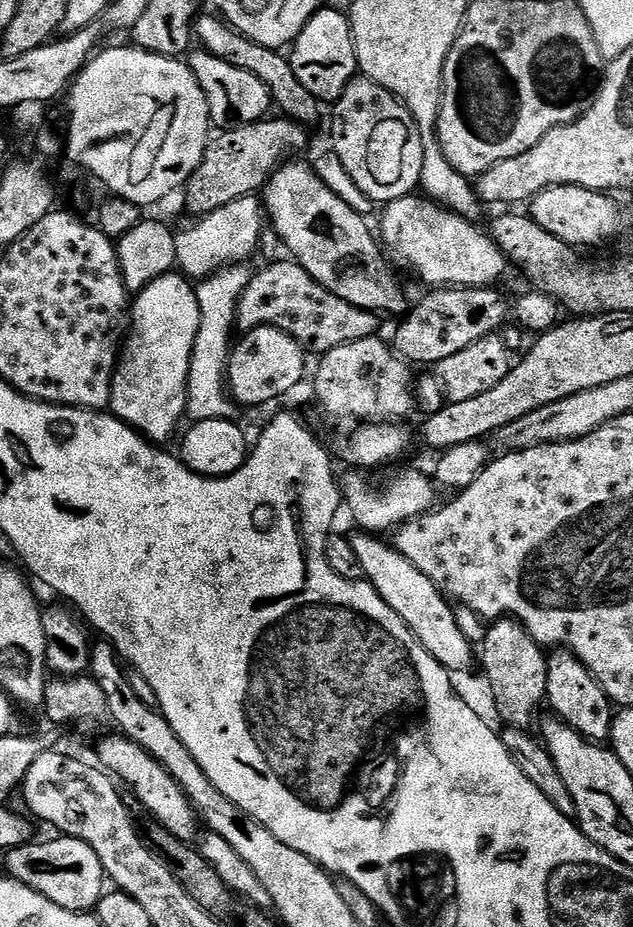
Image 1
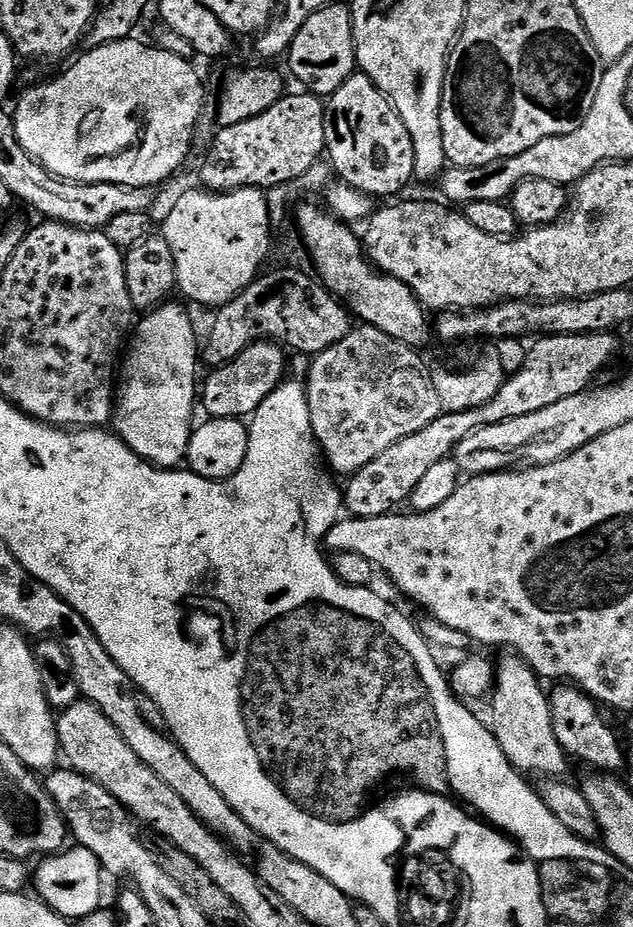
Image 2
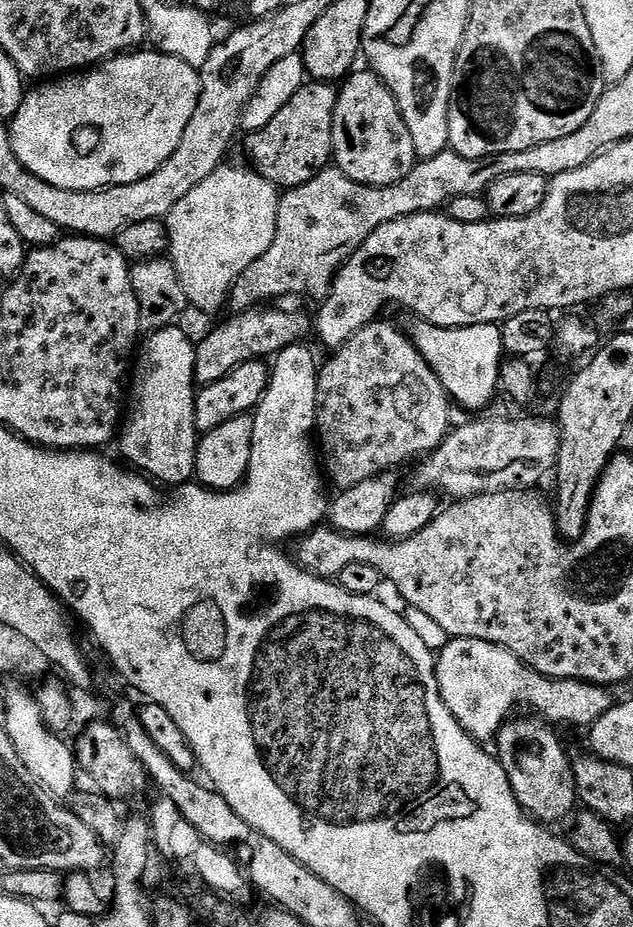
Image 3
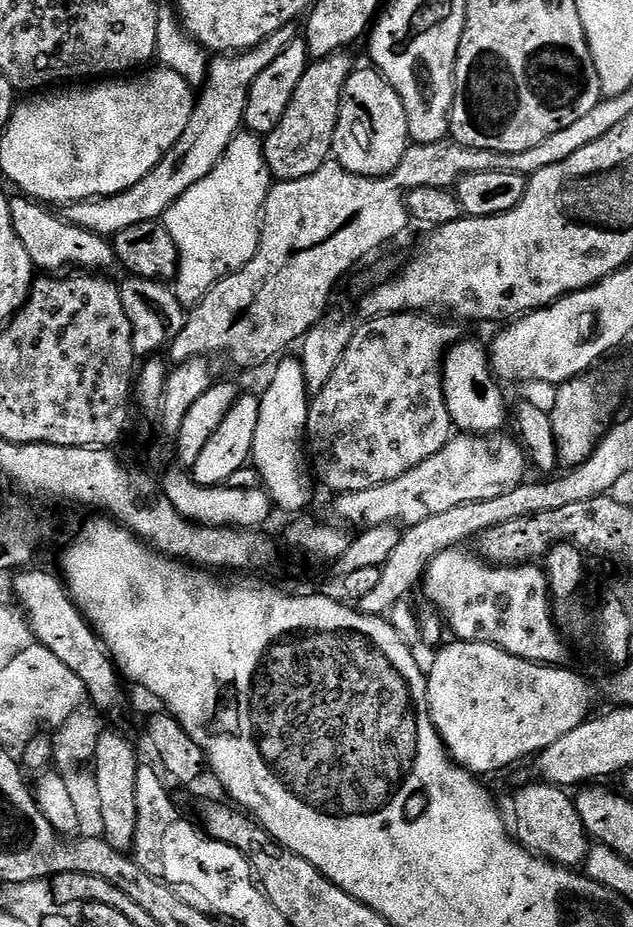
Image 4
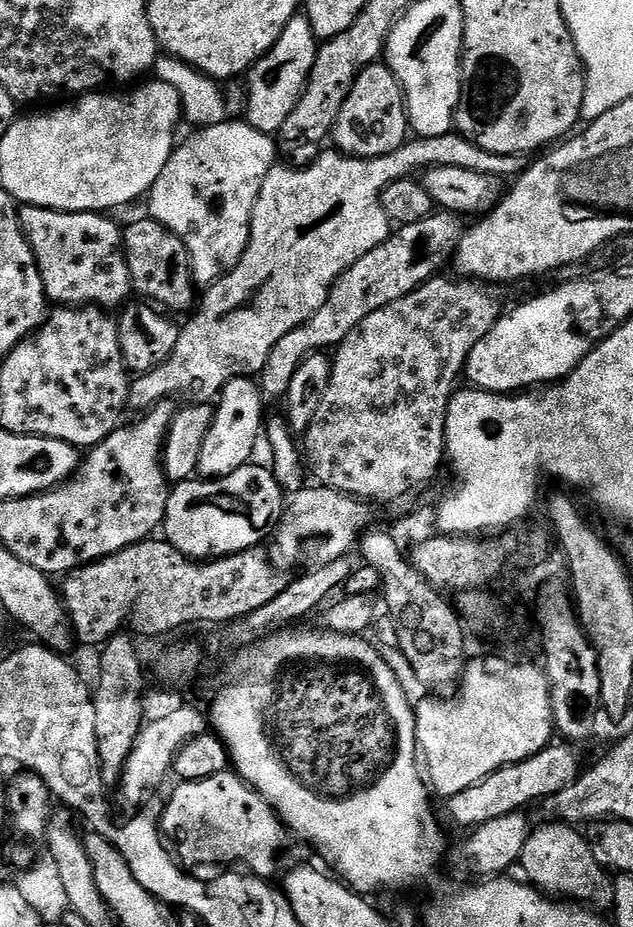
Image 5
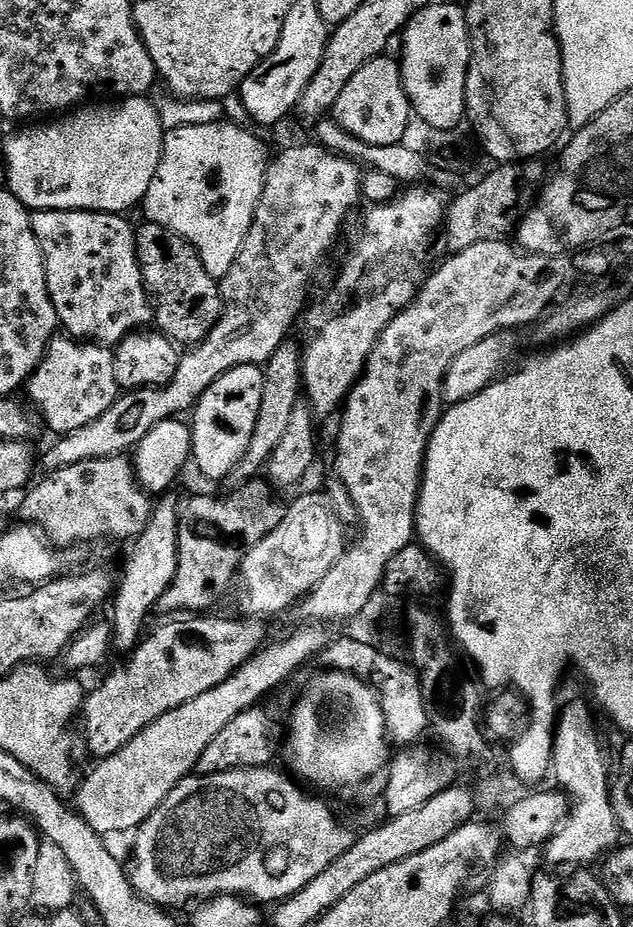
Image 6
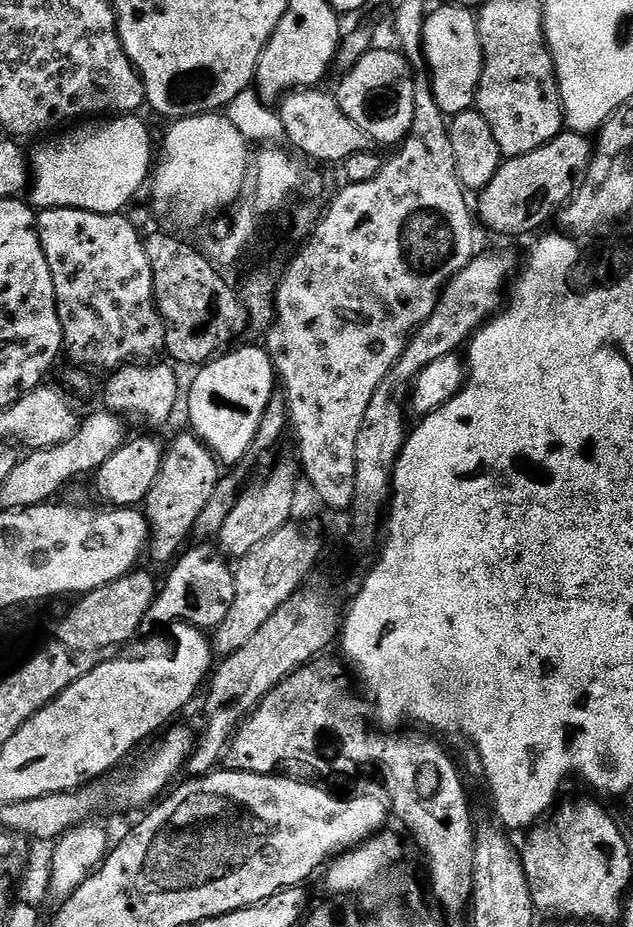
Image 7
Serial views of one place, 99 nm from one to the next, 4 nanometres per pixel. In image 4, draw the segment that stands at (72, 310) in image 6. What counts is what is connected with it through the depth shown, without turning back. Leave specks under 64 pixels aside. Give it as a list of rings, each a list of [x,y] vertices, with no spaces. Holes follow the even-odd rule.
[[[16,194],[8,201],[10,206],[10,222],[14,222],[14,234],[22,241],[22,246],[26,246],[26,254],[30,254],[30,262],[33,269],[44,274],[60,274],[65,270],[108,270],[116,260],[116,250],[111,239],[99,236],[90,230],[84,230],[82,226],[74,226],[63,215],[56,216],[51,207],[37,202],[23,194]]]

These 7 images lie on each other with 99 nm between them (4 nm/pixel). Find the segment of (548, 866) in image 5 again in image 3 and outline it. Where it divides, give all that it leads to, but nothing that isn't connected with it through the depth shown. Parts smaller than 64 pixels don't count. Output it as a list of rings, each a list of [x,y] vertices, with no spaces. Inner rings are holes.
[[[540,718],[516,719],[502,725],[494,741],[500,765],[506,770],[506,778],[524,811],[545,826],[556,826],[552,824],[567,821],[578,808],[572,761],[569,753],[564,753],[564,744],[556,733],[559,731],[553,725]]]

